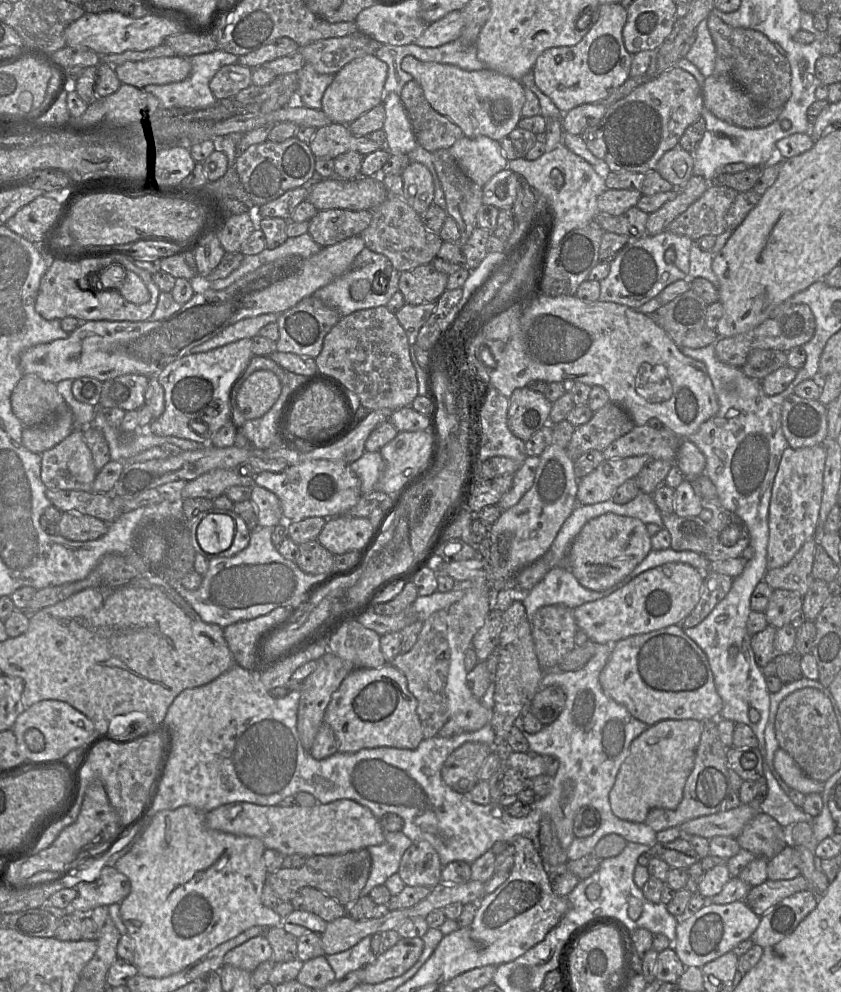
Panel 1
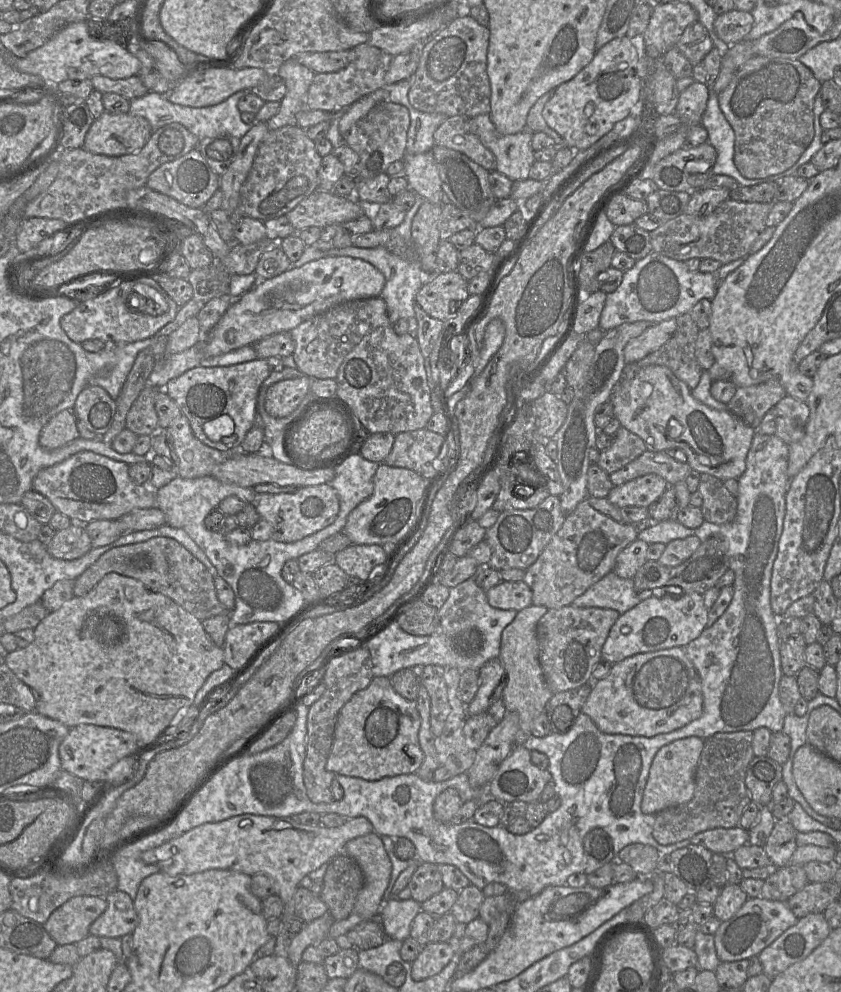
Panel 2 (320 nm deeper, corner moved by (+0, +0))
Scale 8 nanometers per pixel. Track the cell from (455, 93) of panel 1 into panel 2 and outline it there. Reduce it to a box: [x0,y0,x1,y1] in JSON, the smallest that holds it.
[469,114,536,182]

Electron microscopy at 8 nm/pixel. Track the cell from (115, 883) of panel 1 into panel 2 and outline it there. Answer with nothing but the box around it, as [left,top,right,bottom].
[89,890,138,938]

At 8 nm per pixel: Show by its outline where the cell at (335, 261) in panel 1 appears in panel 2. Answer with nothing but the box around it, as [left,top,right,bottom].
[205,256,385,357]

